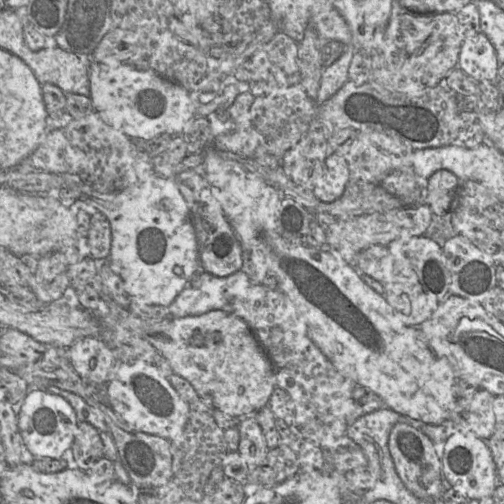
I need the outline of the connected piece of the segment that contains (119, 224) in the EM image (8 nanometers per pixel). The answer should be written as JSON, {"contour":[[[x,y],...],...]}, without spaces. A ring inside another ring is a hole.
{"contour":[[[154,174],[144,182],[116,192],[99,192],[89,184],[85,184],[78,176],[61,175],[64,177],[64,187],[76,192],[77,199],[92,205],[109,220],[112,241],[108,264],[122,279],[131,302],[146,305],[170,305],[200,271],[199,250],[193,220],[188,204],[175,180]]]}

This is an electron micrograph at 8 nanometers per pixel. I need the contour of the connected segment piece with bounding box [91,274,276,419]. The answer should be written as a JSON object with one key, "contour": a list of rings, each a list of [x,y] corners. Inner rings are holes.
{"contour":[[[97,274],[91,286],[106,302],[106,313],[92,313],[99,327],[99,338],[104,341],[119,363],[145,362],[155,364],[167,378],[175,373],[187,380],[202,398],[211,400],[212,406],[242,419],[254,415],[268,406],[276,387],[275,369],[248,324],[241,318],[223,311],[210,311],[202,315],[182,318],[146,320],[116,304]]]}

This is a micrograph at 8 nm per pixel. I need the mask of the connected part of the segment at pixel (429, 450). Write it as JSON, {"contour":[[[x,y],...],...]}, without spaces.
{"contour":[[[398,422],[390,431],[388,448],[396,472],[406,488],[421,499],[437,498],[437,482],[443,477],[442,462],[436,455],[431,439],[420,429]]]}

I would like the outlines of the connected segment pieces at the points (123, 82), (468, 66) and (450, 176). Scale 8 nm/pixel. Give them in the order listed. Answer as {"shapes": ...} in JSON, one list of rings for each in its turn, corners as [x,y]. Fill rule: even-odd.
{"shapes":[[[[93,62],[89,80],[89,97],[95,111],[132,140],[151,140],[162,134],[182,135],[196,117],[188,90],[153,70],[138,70],[123,62]]],[[[481,31],[465,37],[458,60],[458,68],[476,82],[493,82],[499,68],[496,51]]],[[[438,170],[425,181],[424,203],[428,205],[434,216],[443,216],[449,212],[453,197],[460,180],[449,170]]]]}

